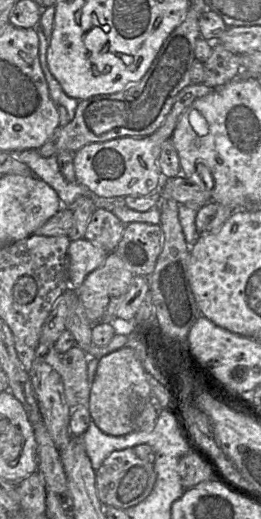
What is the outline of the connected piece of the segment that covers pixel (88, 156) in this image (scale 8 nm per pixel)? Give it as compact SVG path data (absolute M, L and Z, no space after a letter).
M190 84L176 96L176 100L163 124L145 137L119 137L105 142L94 142L80 148L74 154L76 181L99 197L146 196L161 187L161 171L158 156L161 146L169 139L176 124L194 100L207 95L213 89L204 84Z

